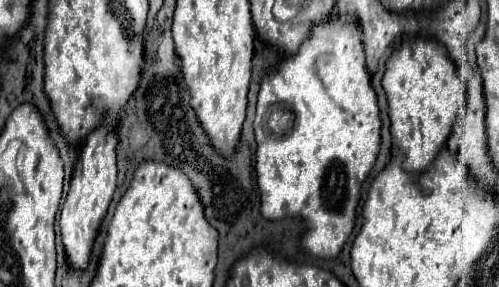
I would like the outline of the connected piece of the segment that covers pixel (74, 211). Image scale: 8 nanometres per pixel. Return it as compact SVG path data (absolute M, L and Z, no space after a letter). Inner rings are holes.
M103 125L101 129L95 129L79 155L79 161L73 171L69 195L65 201L65 207L61 211L61 237L67 253L67 261L73 269L83 271L89 265L93 243L99 231L99 225L107 213L107 207L111 203L111 197L115 193L115 181L117 181L117 165L115 165L115 149L117 149L117 135L111 125Z

